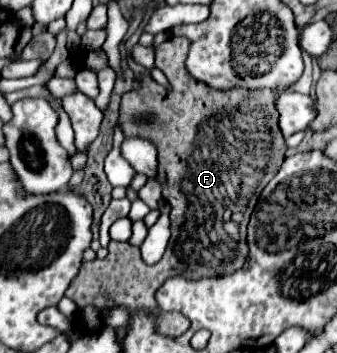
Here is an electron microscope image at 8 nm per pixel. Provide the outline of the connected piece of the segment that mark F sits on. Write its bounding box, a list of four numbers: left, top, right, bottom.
[66,37,286,337]

